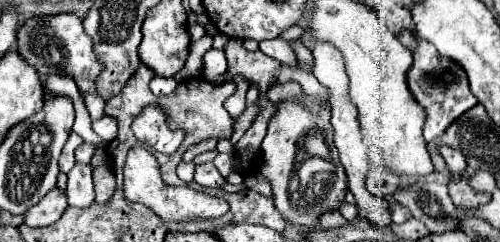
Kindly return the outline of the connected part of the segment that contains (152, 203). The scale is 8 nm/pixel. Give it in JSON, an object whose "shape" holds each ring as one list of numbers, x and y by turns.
{"shape":[[134,148,126,156,126,162,124,162,124,194,132,202,140,202,140,204,152,208,162,222,214,220,214,218,220,218,228,212,224,198,206,196,204,192,192,190,190,186,168,186,168,184,164,184,160,174,158,174,156,158,144,148]]}

